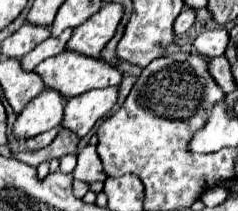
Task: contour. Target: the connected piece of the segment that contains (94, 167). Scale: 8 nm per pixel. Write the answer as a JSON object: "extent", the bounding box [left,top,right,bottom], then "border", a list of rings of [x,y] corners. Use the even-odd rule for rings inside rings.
{"extent":[73,145,107,183],"border":[[[87,145],[79,151],[79,159],[77,159],[77,167],[73,171],[73,177],[77,181],[83,181],[83,183],[95,183],[95,181],[105,181],[107,175],[101,167],[101,159],[95,151],[95,145]]]}

